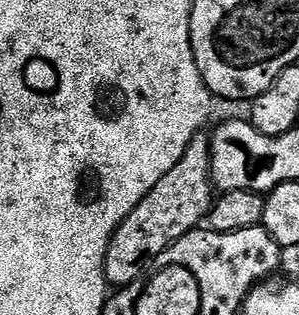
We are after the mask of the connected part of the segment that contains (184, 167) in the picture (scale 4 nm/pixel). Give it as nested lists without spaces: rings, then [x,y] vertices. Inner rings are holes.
[[[199,133],[191,140],[179,164],[175,164],[175,168],[171,168],[171,172],[167,172],[167,176],[163,176],[163,180],[139,200],[131,216],[127,216],[114,232],[105,257],[106,283],[120,288],[134,282],[155,256],[171,248],[171,244],[198,229],[208,219],[214,197],[215,187],[209,172],[209,138]]]

